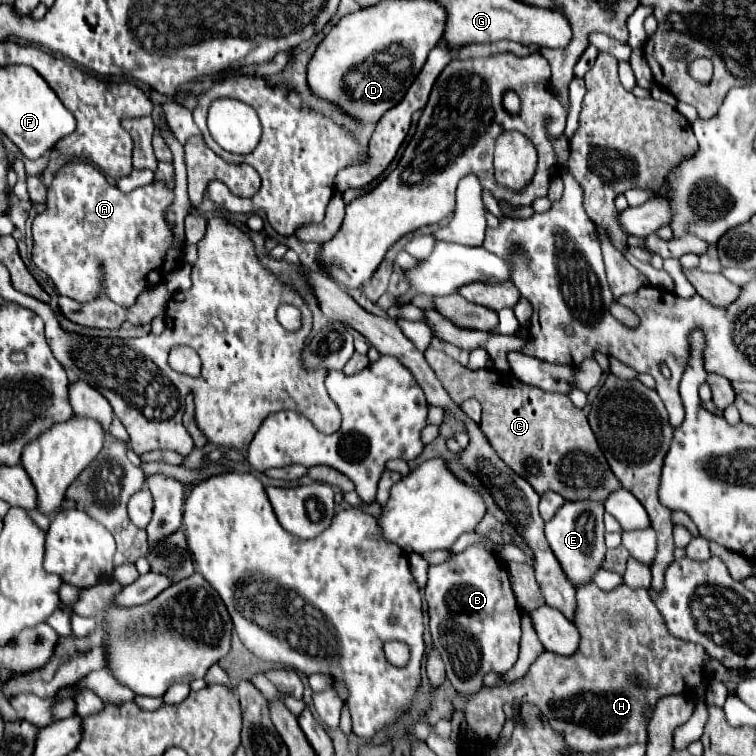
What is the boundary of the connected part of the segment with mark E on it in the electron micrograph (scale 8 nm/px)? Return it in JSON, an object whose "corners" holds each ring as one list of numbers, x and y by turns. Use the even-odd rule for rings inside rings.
{"corners":[[566,501,556,515,546,523,546,539,560,561,564,573,572,583,590,583,592,575,600,569,606,553,604,545,604,503,596,501]]}

